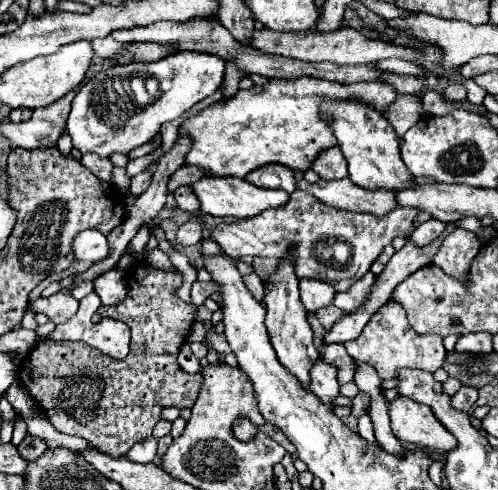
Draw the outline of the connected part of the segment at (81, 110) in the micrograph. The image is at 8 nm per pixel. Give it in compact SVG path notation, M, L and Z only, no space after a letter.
M176 52L158 62L130 62L116 64L108 70L100 70L88 82L84 82L72 100L72 112L66 124L66 132L80 154L98 154L100 158L110 158L112 154L128 154L130 150L144 146L160 130L164 122L180 118L200 100L212 96L224 80L224 60L214 54L204 52Z

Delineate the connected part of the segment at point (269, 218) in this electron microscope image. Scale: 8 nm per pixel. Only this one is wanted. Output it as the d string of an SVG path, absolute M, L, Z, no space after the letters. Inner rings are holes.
M298 188L290 194L284 208L268 208L260 216L238 224L220 224L212 232L212 240L234 260L246 254L264 256L264 250L288 250L288 246L294 244L298 278L320 280L330 284L336 292L348 292L348 288L370 270L384 246L388 246L396 236L408 236L416 214L418 210L402 206L384 218L328 208L328 204Z

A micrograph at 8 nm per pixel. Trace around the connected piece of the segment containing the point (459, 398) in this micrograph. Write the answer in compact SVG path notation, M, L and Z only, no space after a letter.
M462 386L452 398L452 406L458 408L458 410L464 410L464 412L470 412L476 400L478 400L478 388Z

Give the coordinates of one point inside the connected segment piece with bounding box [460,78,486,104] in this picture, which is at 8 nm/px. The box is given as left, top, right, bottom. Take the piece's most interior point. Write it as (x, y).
(476, 94)

